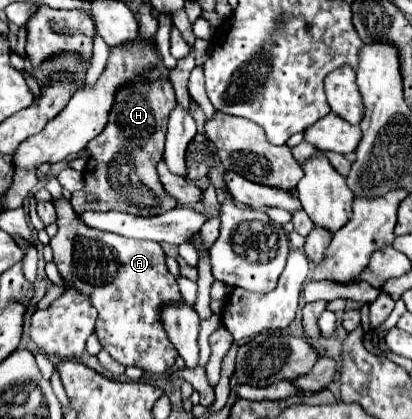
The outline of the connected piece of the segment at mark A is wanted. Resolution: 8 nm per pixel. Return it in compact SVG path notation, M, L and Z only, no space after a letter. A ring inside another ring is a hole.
M64 197L54 201L54 205L58 211L58 233L50 239L50 247L64 285L52 283L36 303L36 309L48 309L68 289L84 291L98 311L94 335L112 359L124 367L134 365L148 373L164 373L170 369L178 353L166 337L160 313L166 303L182 301L182 295L176 277L166 267L162 245L86 227Z

